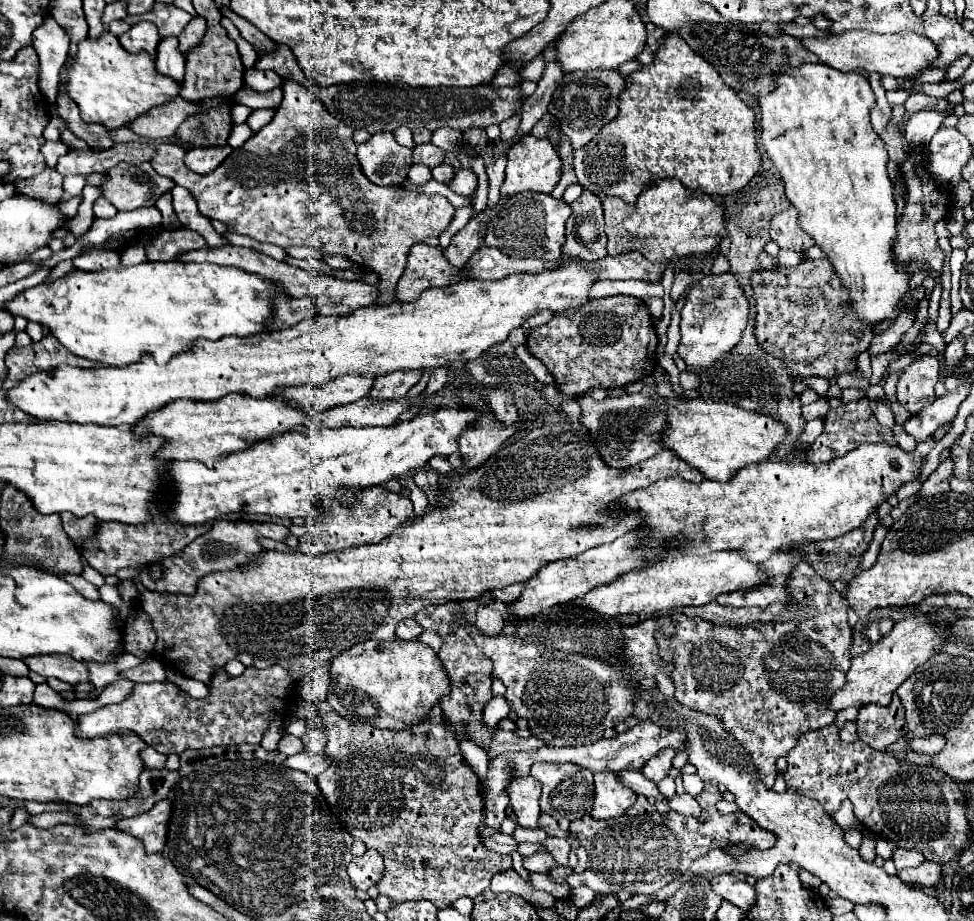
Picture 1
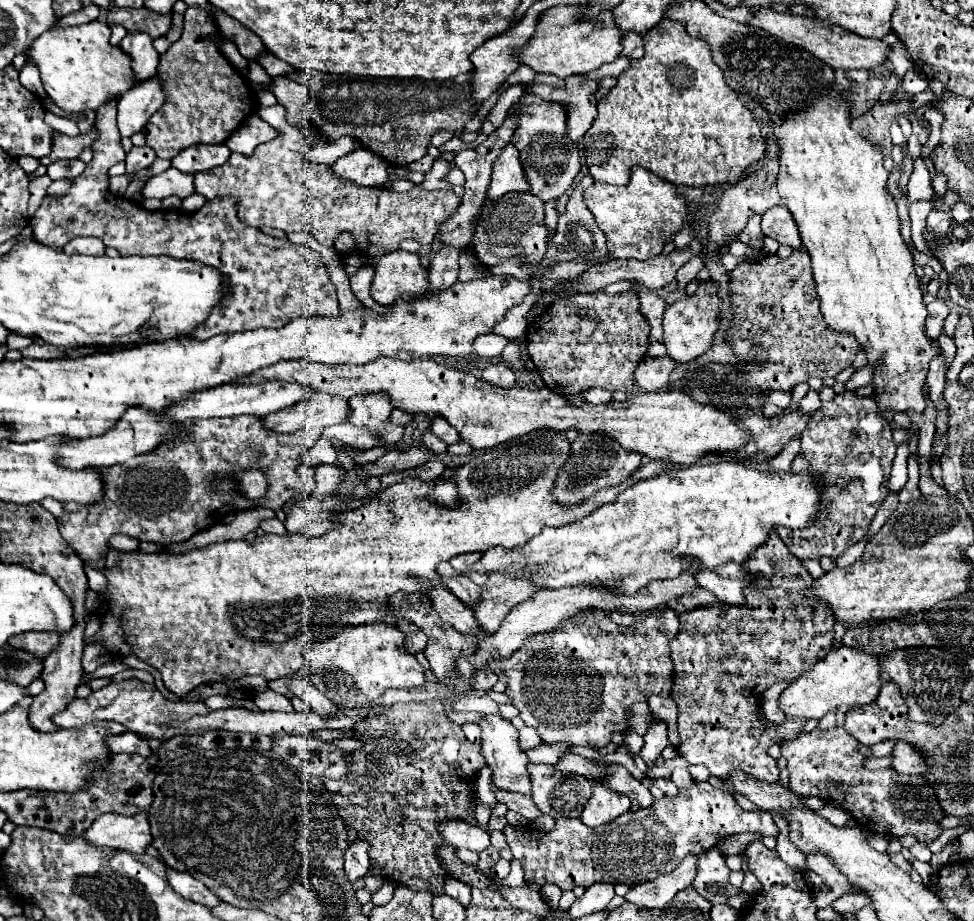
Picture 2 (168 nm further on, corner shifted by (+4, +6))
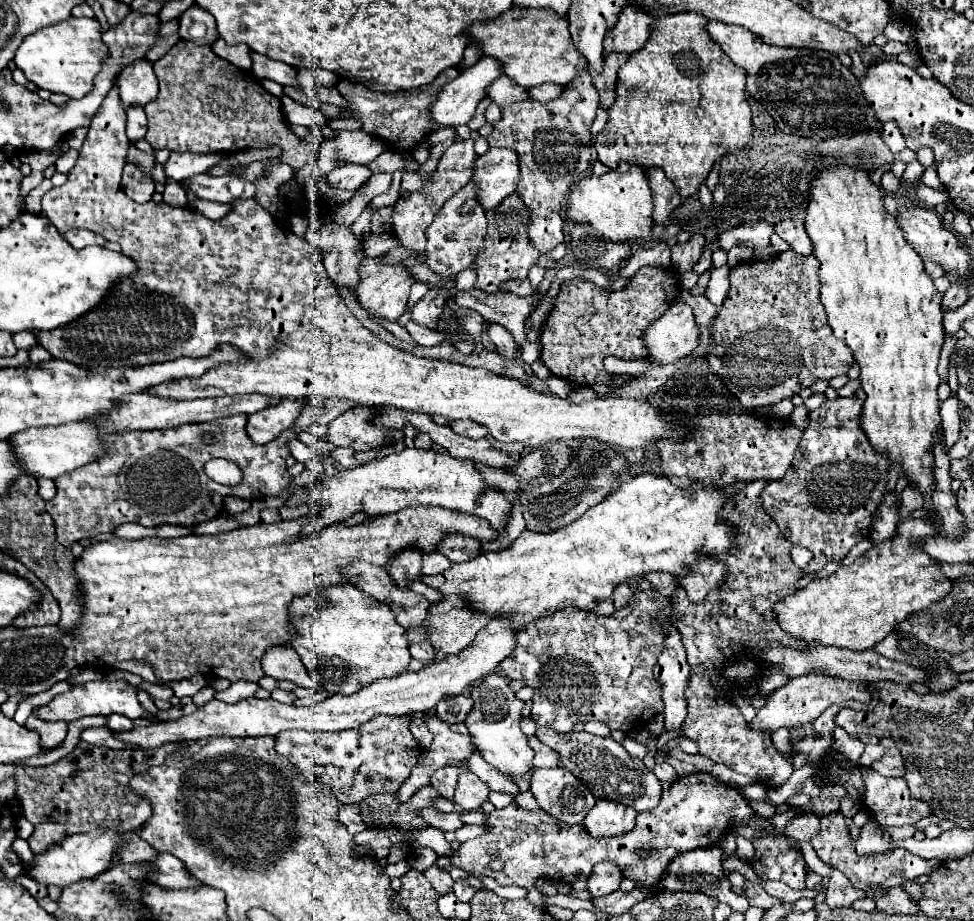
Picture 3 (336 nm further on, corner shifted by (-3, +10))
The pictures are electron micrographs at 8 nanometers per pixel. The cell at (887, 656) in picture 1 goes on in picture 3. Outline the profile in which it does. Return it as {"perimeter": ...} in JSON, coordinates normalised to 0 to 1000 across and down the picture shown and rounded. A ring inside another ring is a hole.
{"perimeter":[[[826,732],[820,736],[812,736],[808,745],[802,745],[787,756],[785,767],[769,784],[769,790],[779,793],[779,795],[790,795],[790,797],[800,790],[810,790],[810,793],[822,790],[822,788],[835,784],[853,764],[861,764],[868,760],[880,760],[880,762],[892,764],[894,756],[892,756],[890,747],[882,740],[870,740],[870,738],[853,736],[853,734],[845,734],[845,732]]]}

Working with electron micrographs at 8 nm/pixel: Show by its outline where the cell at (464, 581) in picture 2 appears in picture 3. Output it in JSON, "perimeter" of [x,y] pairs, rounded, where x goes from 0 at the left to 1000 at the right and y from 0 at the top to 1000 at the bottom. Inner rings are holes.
{"perimeter":[[[453,599],[434,602],[434,612],[432,612],[434,623],[451,623],[451,621],[459,619],[461,615],[463,615],[463,610]]]}

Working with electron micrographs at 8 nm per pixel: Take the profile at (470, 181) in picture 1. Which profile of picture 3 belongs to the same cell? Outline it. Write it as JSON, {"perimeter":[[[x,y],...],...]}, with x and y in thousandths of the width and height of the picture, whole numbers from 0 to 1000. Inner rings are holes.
{"perimeter":[[[414,187],[412,191],[412,204],[418,208],[426,208],[428,204],[432,204],[438,195],[432,195],[432,191],[428,187]]]}

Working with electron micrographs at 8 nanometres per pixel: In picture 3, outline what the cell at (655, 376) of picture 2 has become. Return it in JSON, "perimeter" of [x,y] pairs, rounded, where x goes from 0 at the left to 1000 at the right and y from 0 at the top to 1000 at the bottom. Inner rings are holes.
{"perimeter":[[[623,387],[621,389],[621,404],[625,408],[640,408],[640,406],[648,406],[648,408],[654,408],[658,406],[668,393],[664,389],[658,389],[654,393],[642,393],[642,391],[636,391],[633,387]]]}

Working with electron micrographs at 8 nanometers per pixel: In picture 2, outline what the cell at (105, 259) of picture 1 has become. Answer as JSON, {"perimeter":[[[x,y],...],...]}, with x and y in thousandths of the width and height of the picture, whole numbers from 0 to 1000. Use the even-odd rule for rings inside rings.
{"perimeter":[[[76,258],[66,267],[66,274],[105,278],[105,276],[109,276],[109,267],[107,267],[107,263],[103,263],[103,258]]]}

